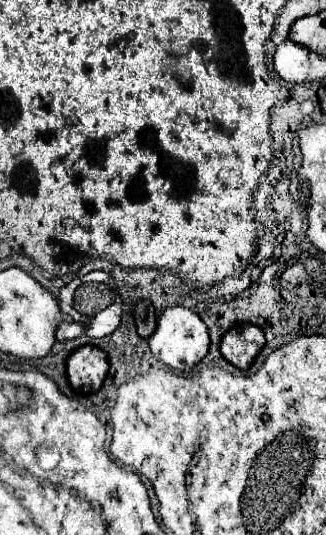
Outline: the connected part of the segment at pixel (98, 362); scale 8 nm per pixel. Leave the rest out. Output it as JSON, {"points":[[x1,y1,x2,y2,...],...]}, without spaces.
{"points":[[81,346,67,360,67,376,77,394,95,394,109,372,107,354,97,346]]}

